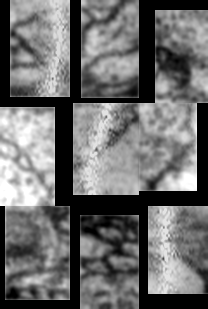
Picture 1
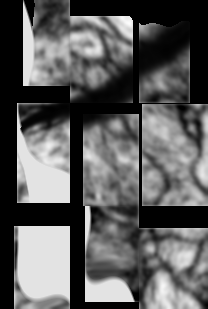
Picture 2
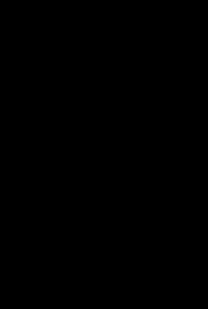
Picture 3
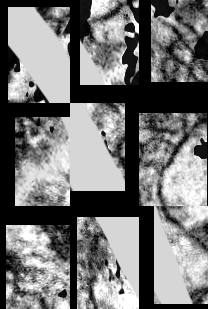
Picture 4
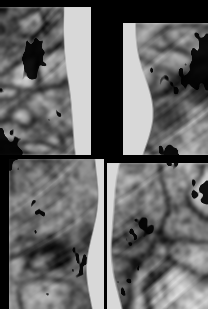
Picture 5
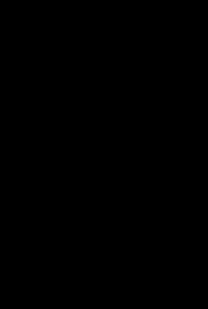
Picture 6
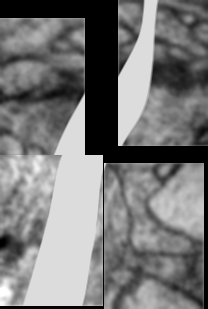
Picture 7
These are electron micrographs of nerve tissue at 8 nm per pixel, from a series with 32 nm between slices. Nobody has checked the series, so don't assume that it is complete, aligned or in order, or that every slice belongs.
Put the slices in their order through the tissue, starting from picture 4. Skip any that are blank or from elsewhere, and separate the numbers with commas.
4, 1, 7, 5, 2

